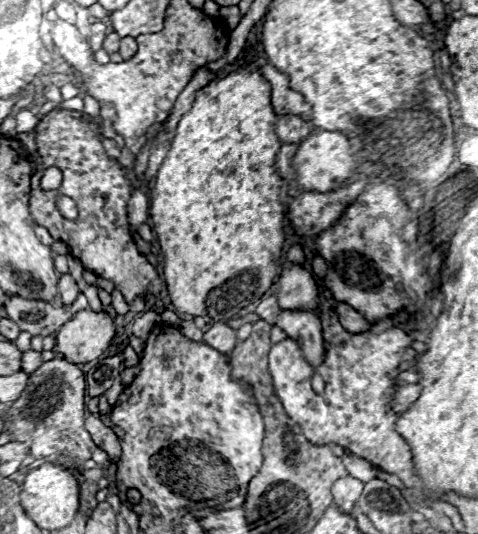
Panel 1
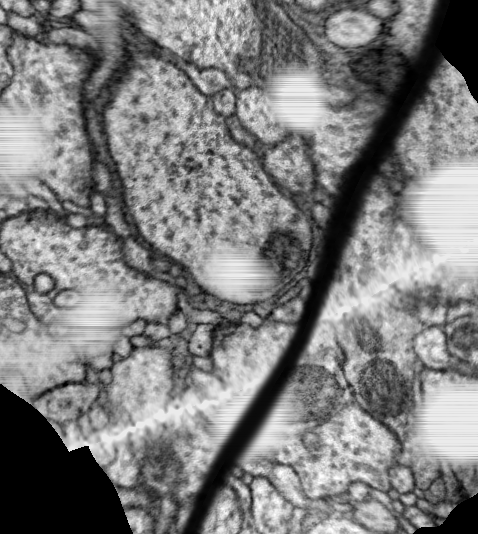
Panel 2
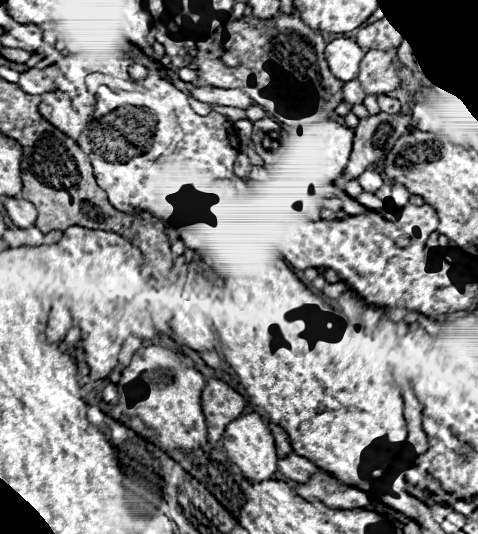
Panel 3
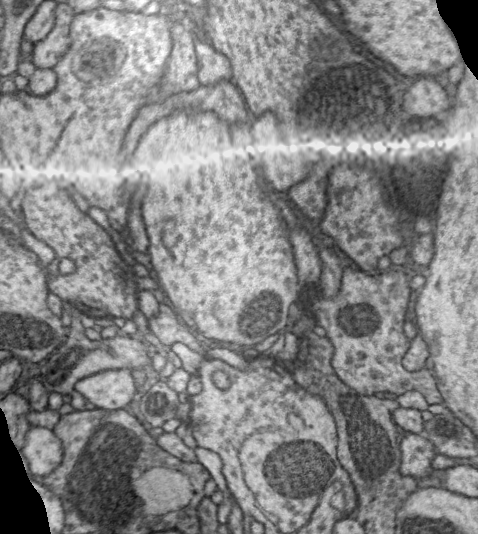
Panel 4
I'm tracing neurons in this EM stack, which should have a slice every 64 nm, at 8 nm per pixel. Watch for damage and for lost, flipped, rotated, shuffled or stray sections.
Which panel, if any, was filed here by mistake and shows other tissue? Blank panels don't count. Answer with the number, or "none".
none

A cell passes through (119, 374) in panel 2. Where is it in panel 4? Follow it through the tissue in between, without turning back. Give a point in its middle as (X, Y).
(113, 390)

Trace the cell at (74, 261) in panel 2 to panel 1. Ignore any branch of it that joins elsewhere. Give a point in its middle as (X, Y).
(68, 138)

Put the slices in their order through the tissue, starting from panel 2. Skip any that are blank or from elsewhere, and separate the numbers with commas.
2, 1, 3, 4

